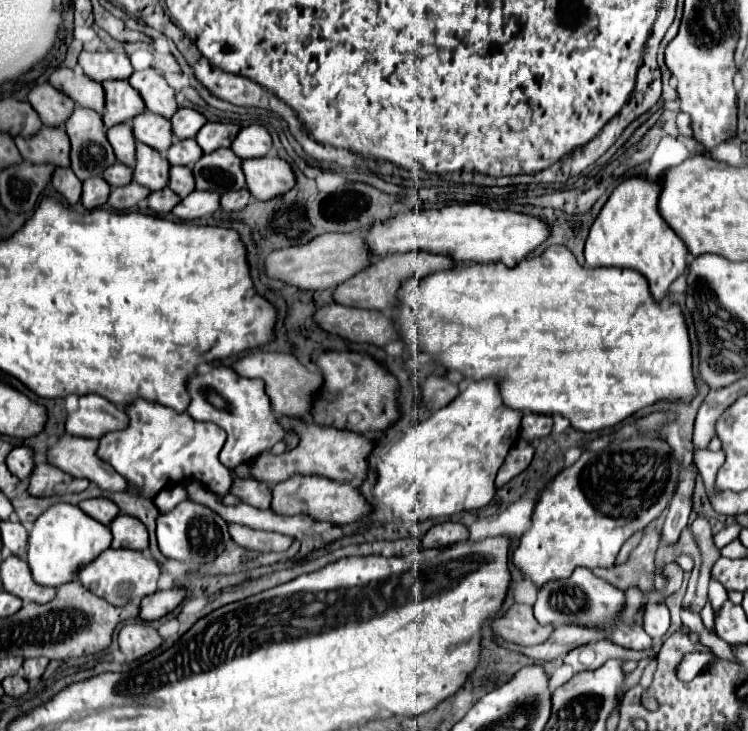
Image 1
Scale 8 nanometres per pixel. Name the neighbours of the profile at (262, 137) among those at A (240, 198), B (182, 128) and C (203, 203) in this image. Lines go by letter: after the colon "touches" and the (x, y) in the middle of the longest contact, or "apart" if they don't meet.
A: apart
B: apart
C: apart

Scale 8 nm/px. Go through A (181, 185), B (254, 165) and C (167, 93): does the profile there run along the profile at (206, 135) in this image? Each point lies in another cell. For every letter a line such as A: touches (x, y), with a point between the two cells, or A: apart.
A: apart
B: apart
C: apart

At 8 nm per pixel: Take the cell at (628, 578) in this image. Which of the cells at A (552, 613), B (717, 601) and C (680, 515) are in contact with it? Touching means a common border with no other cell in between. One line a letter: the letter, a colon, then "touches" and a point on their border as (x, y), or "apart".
A: touches (607, 581)
B: apart
C: touches (660, 532)

